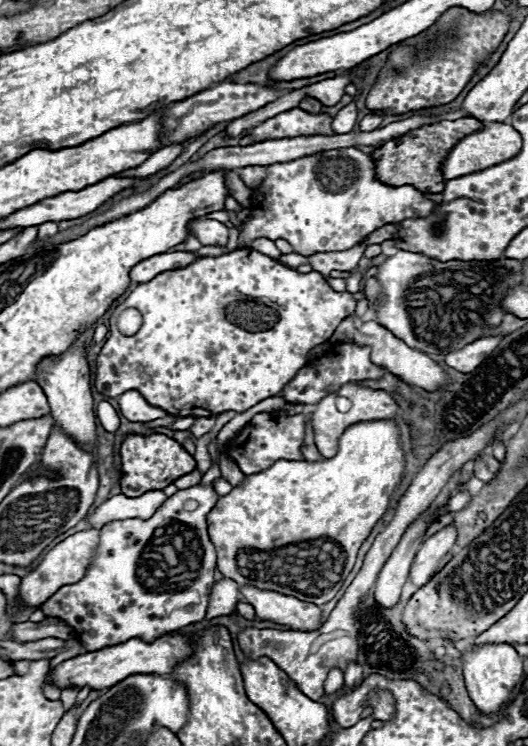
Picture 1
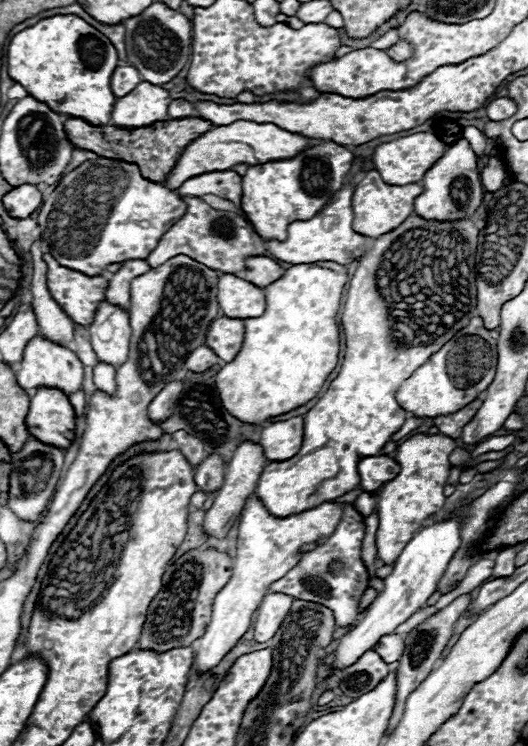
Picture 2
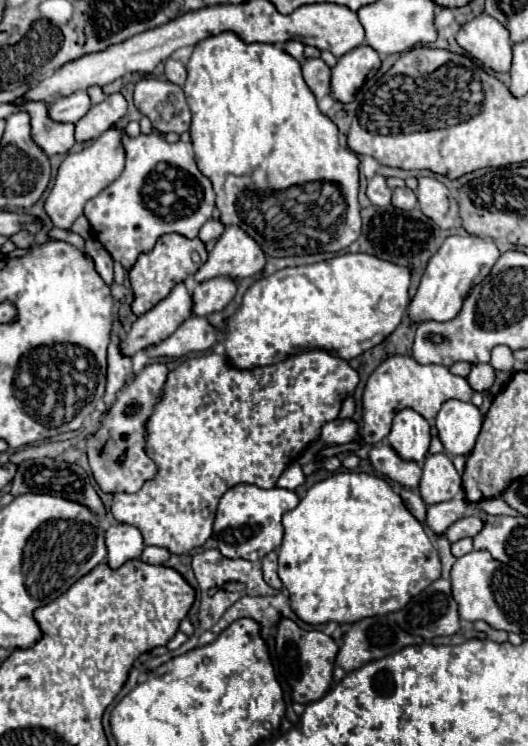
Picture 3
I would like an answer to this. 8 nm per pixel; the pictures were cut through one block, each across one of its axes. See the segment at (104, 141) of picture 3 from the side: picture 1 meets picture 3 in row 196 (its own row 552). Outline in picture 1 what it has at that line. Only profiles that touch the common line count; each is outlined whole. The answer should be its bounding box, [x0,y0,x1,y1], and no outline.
[20,530,98,608]

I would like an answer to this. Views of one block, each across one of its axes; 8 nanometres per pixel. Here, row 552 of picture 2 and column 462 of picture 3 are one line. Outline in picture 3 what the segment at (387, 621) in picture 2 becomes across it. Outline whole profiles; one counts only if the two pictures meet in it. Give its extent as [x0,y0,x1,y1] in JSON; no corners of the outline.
[436,400,482,456]

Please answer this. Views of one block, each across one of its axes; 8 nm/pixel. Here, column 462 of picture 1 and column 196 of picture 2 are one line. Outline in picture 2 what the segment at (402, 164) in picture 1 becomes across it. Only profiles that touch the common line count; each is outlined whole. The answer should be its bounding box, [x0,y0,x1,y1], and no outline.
[64,118,212,182]

